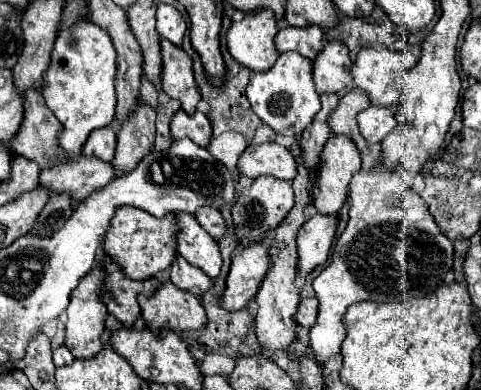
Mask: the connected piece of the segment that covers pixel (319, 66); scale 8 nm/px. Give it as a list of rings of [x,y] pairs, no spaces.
[[[325,42],[323,50],[313,62],[313,80],[319,94],[341,94],[345,86],[351,86],[351,58],[343,42]]]

